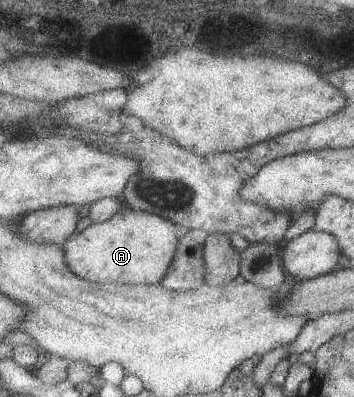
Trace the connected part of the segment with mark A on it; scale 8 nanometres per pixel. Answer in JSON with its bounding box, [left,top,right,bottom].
[63,205,184,285]

